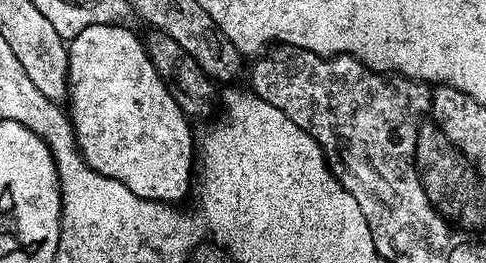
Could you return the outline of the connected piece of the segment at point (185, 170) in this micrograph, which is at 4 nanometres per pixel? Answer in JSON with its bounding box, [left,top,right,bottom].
[68,23,196,205]

